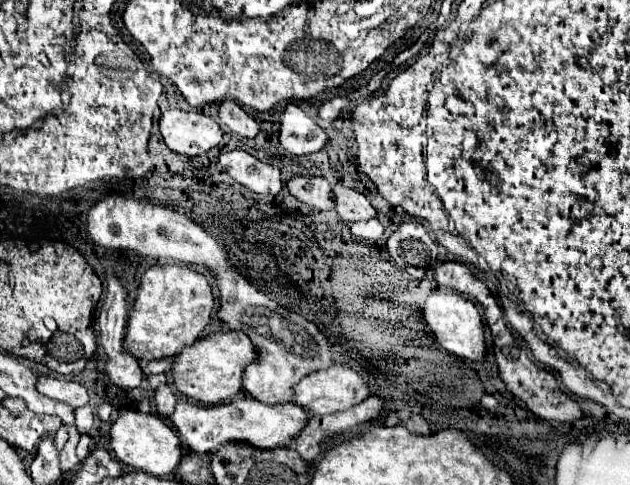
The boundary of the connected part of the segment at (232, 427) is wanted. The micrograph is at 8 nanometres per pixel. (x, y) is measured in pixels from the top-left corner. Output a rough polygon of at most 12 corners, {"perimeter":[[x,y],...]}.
{"perimeter":[[178,396],[168,416],[196,454],[228,442],[288,446],[308,414],[238,398],[204,406]]}

